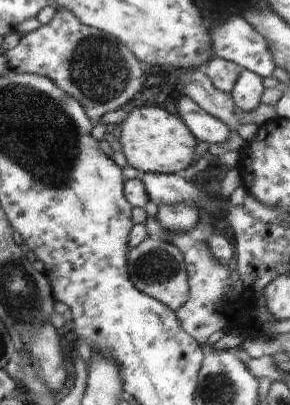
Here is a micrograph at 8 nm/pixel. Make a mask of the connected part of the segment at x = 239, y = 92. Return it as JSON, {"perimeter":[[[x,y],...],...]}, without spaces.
{"perimeter":[[[241,69],[236,84],[229,95],[235,102],[235,106],[242,108],[243,112],[250,112],[250,110],[254,110],[261,103],[260,97],[264,89],[265,86],[261,76],[249,70]]]}

